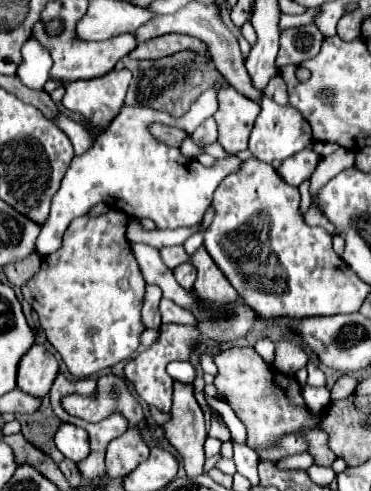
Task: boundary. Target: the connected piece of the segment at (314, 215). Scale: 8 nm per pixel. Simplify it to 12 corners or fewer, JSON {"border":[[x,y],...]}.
{"border":[[312,206],[306,212],[304,220],[310,226],[322,226],[330,234],[334,226],[320,216],[320,210],[314,210]]}

